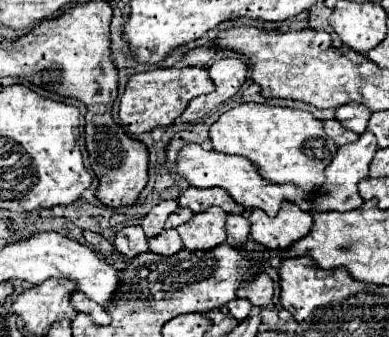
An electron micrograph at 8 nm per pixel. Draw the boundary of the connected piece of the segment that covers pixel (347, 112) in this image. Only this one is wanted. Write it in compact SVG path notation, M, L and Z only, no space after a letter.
M347 103L335 111L335 117L341 121L341 125L345 125L347 129L361 135L367 129L371 111L361 103Z

